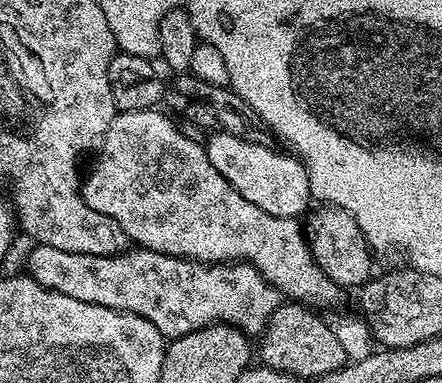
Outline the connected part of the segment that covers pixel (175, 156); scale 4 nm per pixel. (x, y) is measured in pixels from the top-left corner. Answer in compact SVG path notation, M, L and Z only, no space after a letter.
M161 110L118 111L117 117L100 141L101 153L84 177L81 193L91 210L114 220L129 235L134 245L150 248L168 256L183 256L203 264L244 262L253 264L282 297L306 306L333 304L343 294L335 281L317 265L300 219L267 214L255 202L247 202L217 169L214 157L205 153L206 145L184 136L179 124Z

